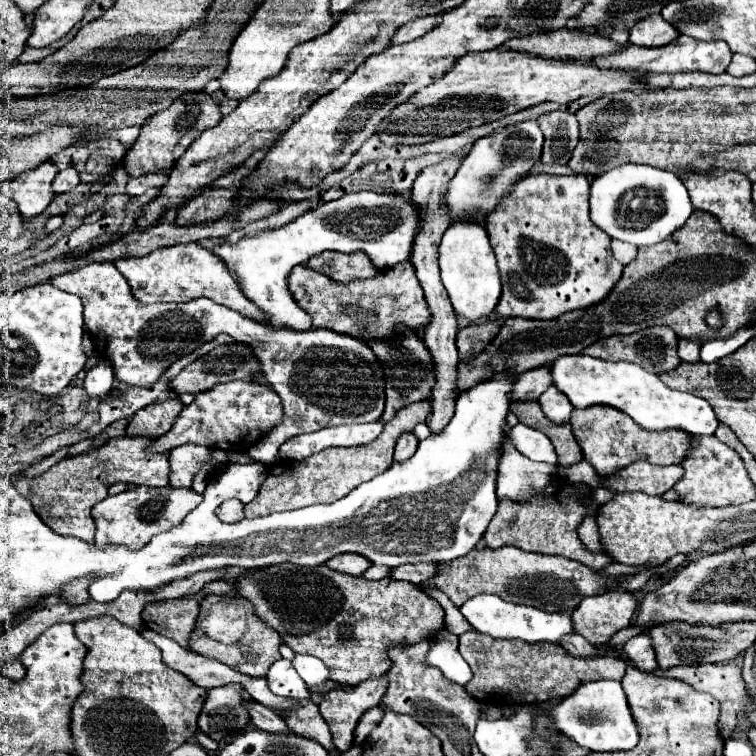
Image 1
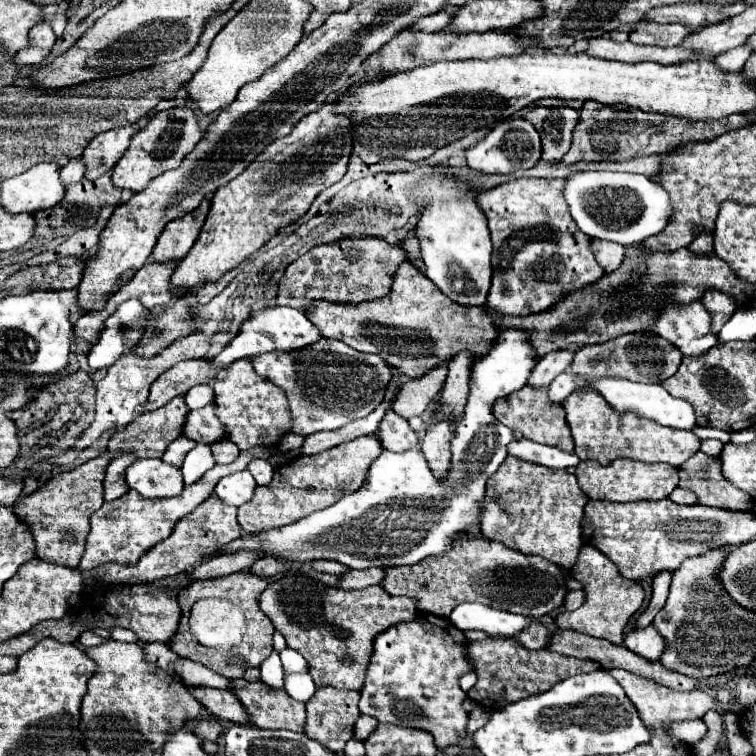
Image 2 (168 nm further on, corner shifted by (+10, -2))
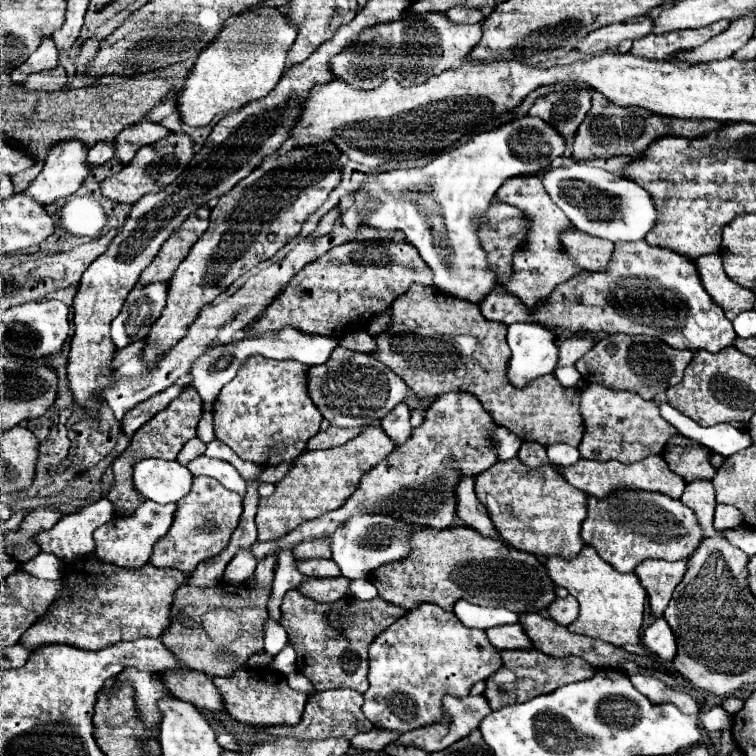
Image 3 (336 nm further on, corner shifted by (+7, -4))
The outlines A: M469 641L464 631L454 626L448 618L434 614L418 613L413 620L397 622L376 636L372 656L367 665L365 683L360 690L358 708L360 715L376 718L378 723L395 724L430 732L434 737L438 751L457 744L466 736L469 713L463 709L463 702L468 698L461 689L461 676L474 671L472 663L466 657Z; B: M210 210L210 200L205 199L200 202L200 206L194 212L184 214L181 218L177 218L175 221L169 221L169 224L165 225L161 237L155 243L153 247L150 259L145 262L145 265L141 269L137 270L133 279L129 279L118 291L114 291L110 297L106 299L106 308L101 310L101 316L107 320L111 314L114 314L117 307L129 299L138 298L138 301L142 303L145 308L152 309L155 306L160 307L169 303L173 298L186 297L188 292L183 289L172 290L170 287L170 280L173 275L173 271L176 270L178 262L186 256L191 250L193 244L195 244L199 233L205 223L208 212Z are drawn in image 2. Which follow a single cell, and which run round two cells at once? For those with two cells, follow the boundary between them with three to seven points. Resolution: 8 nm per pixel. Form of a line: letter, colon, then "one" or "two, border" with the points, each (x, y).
A: one
B: two, border (149, 259), (157, 262), (175, 261), (177, 263)

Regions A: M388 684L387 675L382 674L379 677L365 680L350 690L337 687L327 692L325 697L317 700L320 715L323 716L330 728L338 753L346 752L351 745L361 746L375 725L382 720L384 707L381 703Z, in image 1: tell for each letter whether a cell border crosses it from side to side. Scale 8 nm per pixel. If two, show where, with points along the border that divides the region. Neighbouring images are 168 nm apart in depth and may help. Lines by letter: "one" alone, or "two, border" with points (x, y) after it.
A: two, border (380, 704), (370, 707), (356, 721), (352, 733), (353, 744)

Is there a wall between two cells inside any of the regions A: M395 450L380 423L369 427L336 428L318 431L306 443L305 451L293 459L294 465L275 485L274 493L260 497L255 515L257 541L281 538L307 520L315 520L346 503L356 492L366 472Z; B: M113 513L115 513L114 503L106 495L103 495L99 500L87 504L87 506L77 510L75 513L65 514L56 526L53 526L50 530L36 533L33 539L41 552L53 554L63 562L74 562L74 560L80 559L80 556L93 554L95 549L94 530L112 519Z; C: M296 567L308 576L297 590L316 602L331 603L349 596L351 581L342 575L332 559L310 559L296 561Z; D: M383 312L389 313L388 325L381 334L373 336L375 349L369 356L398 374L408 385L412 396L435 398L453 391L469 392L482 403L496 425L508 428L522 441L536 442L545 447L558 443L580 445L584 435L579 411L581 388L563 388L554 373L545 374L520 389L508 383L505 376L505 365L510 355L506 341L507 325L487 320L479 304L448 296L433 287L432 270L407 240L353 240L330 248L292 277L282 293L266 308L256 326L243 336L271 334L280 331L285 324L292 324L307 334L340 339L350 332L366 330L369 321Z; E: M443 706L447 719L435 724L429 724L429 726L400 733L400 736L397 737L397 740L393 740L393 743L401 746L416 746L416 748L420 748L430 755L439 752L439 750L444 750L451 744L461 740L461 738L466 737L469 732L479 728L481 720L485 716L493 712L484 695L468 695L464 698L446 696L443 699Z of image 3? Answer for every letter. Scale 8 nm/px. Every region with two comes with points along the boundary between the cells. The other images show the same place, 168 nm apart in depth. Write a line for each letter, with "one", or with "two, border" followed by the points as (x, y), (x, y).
A: two, border (365, 429), (352, 439), (339, 445), (305, 450)
B: one
C: two, border (342, 575), (334, 577), (308, 577)
D: two, border (432, 287), (415, 282), (389, 306), (387, 311)
E: one

